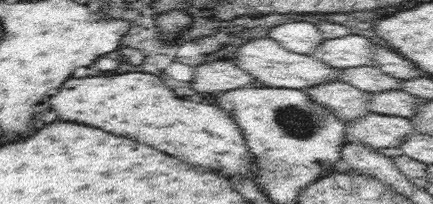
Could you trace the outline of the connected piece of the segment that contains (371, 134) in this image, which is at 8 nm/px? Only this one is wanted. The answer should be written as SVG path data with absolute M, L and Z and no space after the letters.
M370 112L354 122L346 122L344 143L362 142L376 149L398 147L416 128L410 119Z

